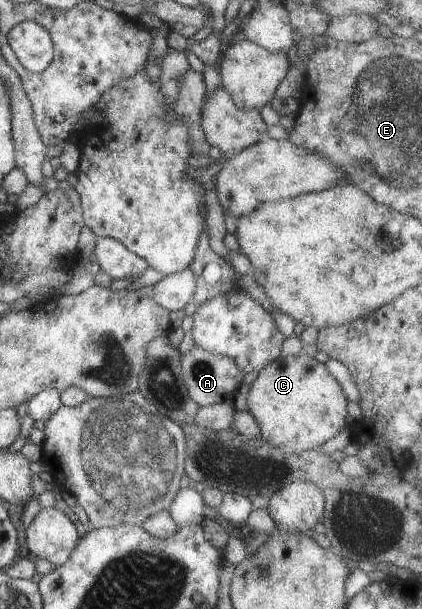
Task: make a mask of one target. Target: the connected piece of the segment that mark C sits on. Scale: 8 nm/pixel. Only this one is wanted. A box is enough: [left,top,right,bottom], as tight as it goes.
[248,353,347,453]

